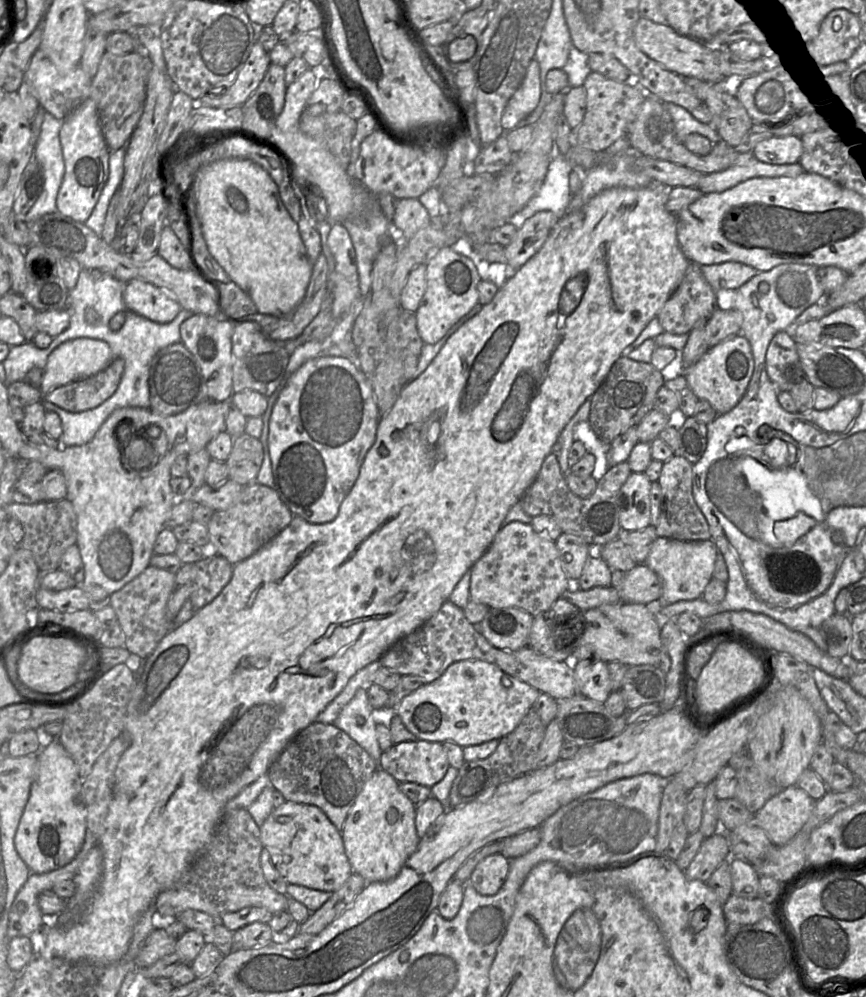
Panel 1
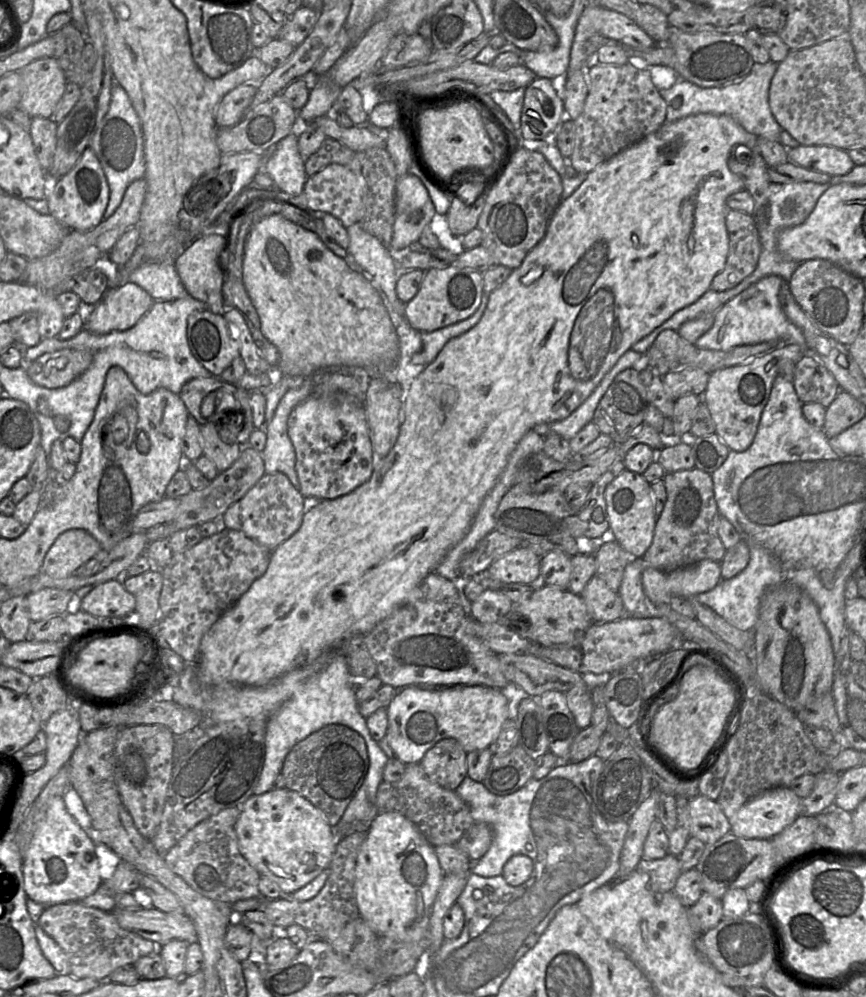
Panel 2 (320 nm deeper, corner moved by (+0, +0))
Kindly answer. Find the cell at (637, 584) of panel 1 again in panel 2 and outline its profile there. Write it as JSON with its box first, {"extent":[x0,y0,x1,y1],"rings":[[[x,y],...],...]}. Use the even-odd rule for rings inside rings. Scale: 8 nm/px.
{"extent":[580,575,626,623],"rings":[[[594,575],[580,596],[593,623],[615,621],[626,615],[618,591],[613,591],[598,575]]]}

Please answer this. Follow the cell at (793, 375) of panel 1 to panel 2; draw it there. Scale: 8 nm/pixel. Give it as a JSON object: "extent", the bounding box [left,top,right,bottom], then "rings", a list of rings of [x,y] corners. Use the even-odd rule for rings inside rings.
{"extent":[793,355,840,408],"rings":[[[804,355],[796,364],[793,379],[793,387],[799,400],[805,403],[819,403],[827,408],[840,391],[840,387],[833,375],[814,356]]]}

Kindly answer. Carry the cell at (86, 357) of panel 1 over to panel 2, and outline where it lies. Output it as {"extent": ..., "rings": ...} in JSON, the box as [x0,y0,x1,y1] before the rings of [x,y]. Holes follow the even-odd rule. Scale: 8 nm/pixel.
{"extent":[22,349,92,389],"rings":[[[62,349],[44,353],[22,367],[37,385],[49,389],[65,387],[82,375],[92,364],[88,350]]]}

